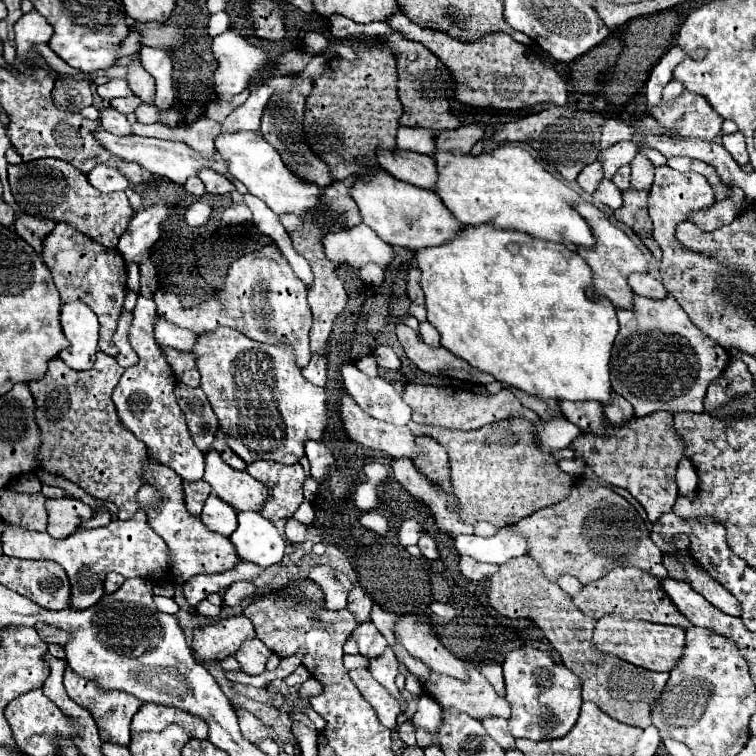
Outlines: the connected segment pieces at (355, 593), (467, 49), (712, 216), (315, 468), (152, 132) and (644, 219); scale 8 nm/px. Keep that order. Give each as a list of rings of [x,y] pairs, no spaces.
[[[355,586],[355,588],[349,592],[349,604],[347,604],[347,608],[357,616],[359,622],[371,620],[371,618],[369,618],[371,606],[373,606],[373,602],[371,602],[371,598],[365,594],[363,588]]]
[[[397,12],[389,20],[389,24],[395,30],[403,32],[409,40],[421,42],[451,70],[451,76],[455,78],[455,98],[463,104],[497,110],[519,110],[537,104],[567,104],[566,80],[563,80],[553,68],[547,68],[529,46],[515,42],[509,34],[497,32],[489,34],[487,38],[481,38],[479,42],[467,44],[453,40],[443,32],[421,28],[401,12]]]
[[[731,188],[731,194],[725,200],[715,202],[713,206],[691,214],[689,220],[695,222],[703,230],[715,230],[715,228],[731,224],[735,220],[735,216],[739,214],[743,202],[745,202],[743,192],[739,188]]]
[[[307,442],[305,456],[309,458],[309,464],[311,464],[311,478],[317,482],[323,482],[335,464],[333,452],[323,442]]]
[[[201,118],[193,122],[191,126],[177,126],[177,128],[167,128],[163,124],[133,124],[133,132],[139,136],[153,136],[161,140],[171,140],[171,142],[187,142],[195,152],[203,154],[203,158],[213,158],[215,146],[213,138],[217,134],[219,126],[211,118]]]
[[[629,188],[623,192],[623,206],[615,210],[615,218],[619,222],[625,222],[635,230],[635,234],[643,240],[643,244],[653,252],[657,260],[661,260],[661,248],[657,246],[653,234],[651,234],[651,218],[647,214],[647,198],[649,194],[643,190]]]

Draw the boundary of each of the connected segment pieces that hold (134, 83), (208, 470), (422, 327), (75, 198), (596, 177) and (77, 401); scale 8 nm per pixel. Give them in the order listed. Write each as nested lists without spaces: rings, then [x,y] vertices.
[[[133,62],[129,66],[129,74],[127,74],[127,82],[133,90],[135,96],[139,96],[143,102],[153,102],[155,100],[155,80],[143,70],[141,62]]]
[[[213,448],[205,452],[203,480],[209,482],[213,492],[235,510],[259,510],[267,498],[267,488],[259,480],[247,472],[231,470]]]
[[[421,322],[419,324],[419,334],[421,338],[431,346],[440,346],[440,335],[431,322]]]
[[[41,158],[23,164],[9,164],[9,184],[19,208],[35,218],[47,218],[55,222],[67,222],[79,228],[91,240],[105,248],[115,248],[119,234],[127,228],[133,210],[127,202],[125,192],[103,194],[95,190],[83,172],[63,160]]]
[[[597,158],[593,164],[589,164],[589,166],[585,166],[585,168],[581,170],[581,174],[577,176],[577,184],[579,184],[585,192],[593,194],[595,188],[599,186],[601,178],[603,178],[603,168],[601,168],[601,162],[599,162],[599,158]]]
[[[97,352],[97,362],[93,364],[91,370],[85,370],[85,372],[71,370],[61,358],[53,358],[49,360],[49,368],[45,376],[41,380],[31,380],[29,388],[35,398],[35,406],[37,406],[35,416],[43,436],[43,446],[39,450],[41,468],[71,480],[73,484],[81,486],[87,494],[99,500],[107,500],[115,504],[119,518],[129,520],[139,508],[135,502],[135,494],[145,484],[143,472],[149,466],[149,460],[147,460],[147,448],[143,446],[143,442],[139,442],[129,430],[123,430],[123,424],[119,422],[119,416],[111,402],[111,392],[117,386],[121,374],[123,374],[123,368],[117,364],[117,360],[103,352]]]

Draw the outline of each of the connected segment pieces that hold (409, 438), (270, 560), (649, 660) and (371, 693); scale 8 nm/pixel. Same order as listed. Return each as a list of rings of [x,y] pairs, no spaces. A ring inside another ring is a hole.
[[[347,395],[340,400],[340,412],[351,440],[365,448],[379,450],[391,458],[413,460],[415,436],[407,426],[393,426],[369,416]]]
[[[239,512],[237,520],[239,526],[231,534],[231,542],[241,560],[255,562],[263,568],[283,560],[289,542],[279,534],[271,520],[263,518],[259,512]]]
[[[607,614],[597,620],[593,642],[599,650],[607,654],[615,654],[635,666],[655,670],[655,672],[671,672],[677,660],[683,656],[685,648],[685,630],[679,626],[643,622],[643,620],[627,620],[617,614]]]
[[[351,670],[349,676],[351,676],[353,684],[359,688],[359,692],[363,694],[363,698],[373,706],[381,724],[393,730],[397,724],[397,716],[401,714],[399,702],[395,702],[395,698],[391,698],[391,694],[389,694],[389,690],[385,690],[385,686],[375,682],[375,678],[371,676],[369,670]]]

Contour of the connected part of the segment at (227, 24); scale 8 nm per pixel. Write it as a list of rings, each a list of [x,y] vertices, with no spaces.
[[[217,12],[217,14],[213,14],[211,18],[209,18],[209,34],[211,36],[217,36],[217,34],[221,34],[221,32],[225,32],[225,30],[229,30],[231,28],[231,16],[227,14],[227,12]]]

